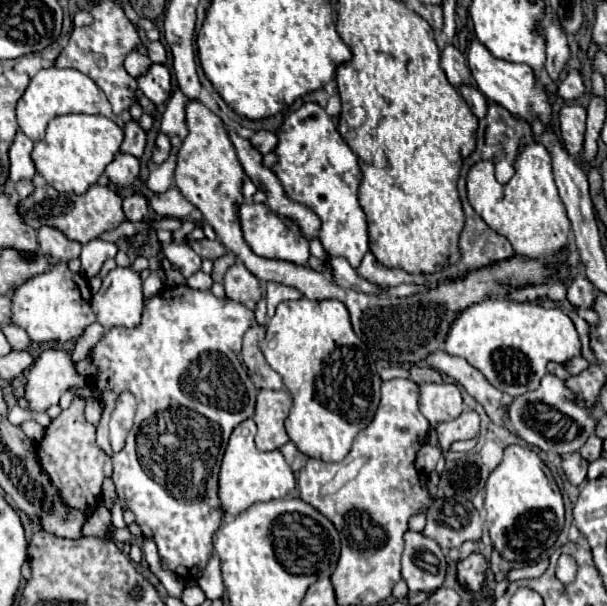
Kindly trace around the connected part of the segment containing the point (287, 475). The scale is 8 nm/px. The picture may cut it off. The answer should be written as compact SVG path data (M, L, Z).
M245 420L233 430L231 440L227 444L227 450L221 462L221 472L219 472L219 502L225 516L235 516L255 502L285 498L295 490L293 470L289 468L281 452L279 450L259 452L253 442L255 432L257 432L255 422Z

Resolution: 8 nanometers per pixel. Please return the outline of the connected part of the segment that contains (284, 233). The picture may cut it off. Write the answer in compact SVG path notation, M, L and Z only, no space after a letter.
M241 204L239 208L239 220L241 220L241 228L243 228L243 236L249 242L251 250L257 256L263 258L277 258L277 260L287 260L299 266L305 266L311 252L309 252L309 240L301 234L291 230L291 226L287 226L277 214L273 214L265 204Z

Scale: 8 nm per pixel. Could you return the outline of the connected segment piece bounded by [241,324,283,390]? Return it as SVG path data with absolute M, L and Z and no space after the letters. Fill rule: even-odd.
M253 326L245 338L243 338L243 360L245 366L249 368L249 376L255 382L257 388L267 388L267 390L281 390L283 382L281 376L277 372L273 372L273 368L269 368L265 356L261 356L259 350L259 340L263 338L263 328L261 326Z

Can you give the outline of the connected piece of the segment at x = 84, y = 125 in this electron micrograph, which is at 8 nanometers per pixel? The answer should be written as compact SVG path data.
M65 114L49 122L45 138L35 144L33 160L37 164L37 172L57 192L83 194L99 180L99 176L105 172L105 166L119 154L121 142L123 130L113 120L101 114Z

